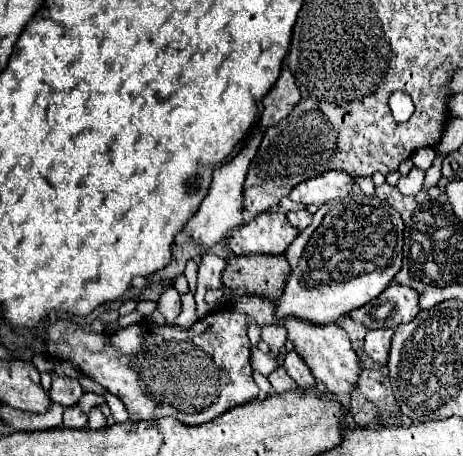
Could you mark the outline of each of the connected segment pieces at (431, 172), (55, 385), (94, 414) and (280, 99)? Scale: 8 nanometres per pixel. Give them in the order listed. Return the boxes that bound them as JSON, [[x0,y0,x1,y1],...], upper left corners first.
[[424,156,444,190],[50,376,84,408],[88,408,106,430],[260,68,300,128]]

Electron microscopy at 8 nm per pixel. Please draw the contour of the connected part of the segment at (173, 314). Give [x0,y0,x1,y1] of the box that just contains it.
[158,288,180,324]

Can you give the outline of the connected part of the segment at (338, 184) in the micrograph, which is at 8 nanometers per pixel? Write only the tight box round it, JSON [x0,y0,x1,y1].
[290,172,356,206]

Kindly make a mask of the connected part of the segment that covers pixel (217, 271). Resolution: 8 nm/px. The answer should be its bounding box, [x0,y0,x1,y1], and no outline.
[194,254,226,318]

